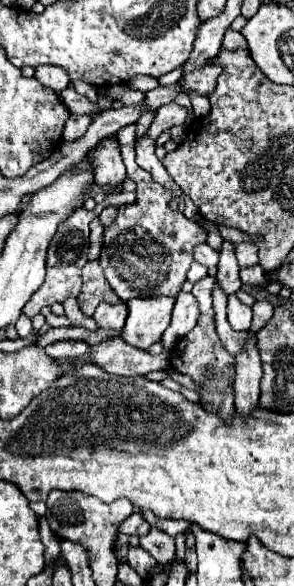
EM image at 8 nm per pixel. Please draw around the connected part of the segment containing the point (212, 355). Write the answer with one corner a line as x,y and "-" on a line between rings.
206,276
200,282
194,284
192,294
196,296
198,304
200,304
200,318
198,324
194,326
194,330
182,338
172,350
170,350
170,366
192,378
192,382
196,384
196,392
200,396
200,406
220,418
224,418
224,422
232,424
232,416
234,416
234,356
226,352
226,348
222,346
218,334
216,334
216,322
214,322
214,310
212,310
212,288
214,288
216,278

